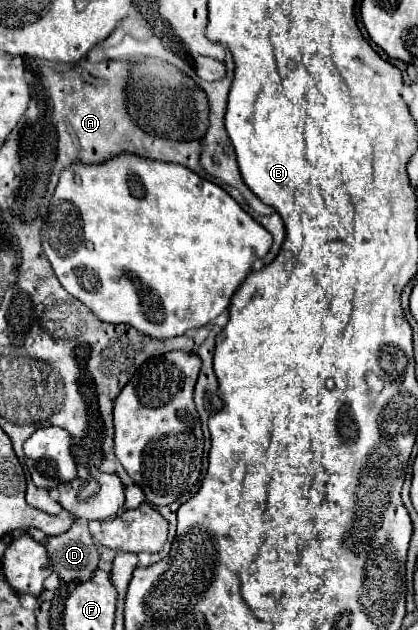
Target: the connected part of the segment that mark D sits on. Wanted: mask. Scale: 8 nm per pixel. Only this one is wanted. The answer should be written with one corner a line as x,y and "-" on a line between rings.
76,519
66,533
48,537
46,549
56,573
66,583
88,581
98,567
98,547
82,519

